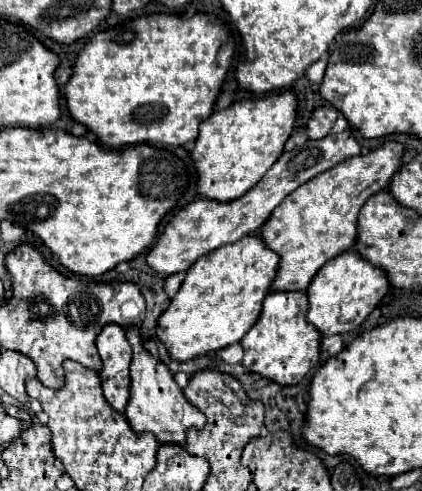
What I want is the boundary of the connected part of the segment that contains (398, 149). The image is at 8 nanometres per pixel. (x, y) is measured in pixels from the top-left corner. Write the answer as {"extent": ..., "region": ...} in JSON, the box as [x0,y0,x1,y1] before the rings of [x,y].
{"extent":[260,141,404,291],"region":[[[388,141],[384,147],[368,155],[350,157],[334,169],[320,173],[308,183],[300,185],[294,193],[274,209],[260,229],[260,237],[268,249],[278,253],[280,265],[272,281],[272,291],[306,291],[316,271],[342,251],[348,251],[356,241],[356,221],[364,201],[386,189],[390,177],[400,169],[404,147]]]}

